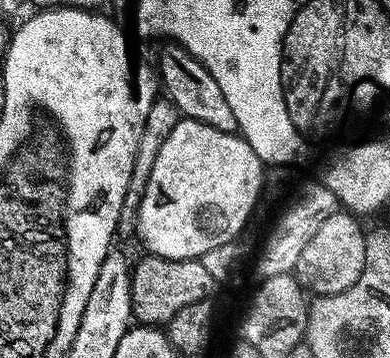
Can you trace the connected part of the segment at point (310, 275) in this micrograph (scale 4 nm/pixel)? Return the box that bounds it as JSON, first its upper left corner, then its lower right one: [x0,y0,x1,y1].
[294,210,368,297]

